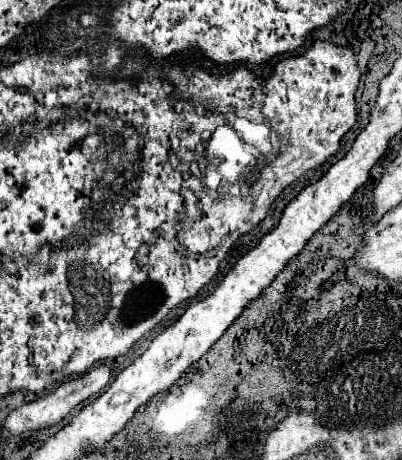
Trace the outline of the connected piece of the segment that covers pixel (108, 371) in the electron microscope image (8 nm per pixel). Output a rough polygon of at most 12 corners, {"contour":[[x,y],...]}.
{"contour":[[112,365],[60,383],[14,409],[8,435],[60,423],[108,385]]}

